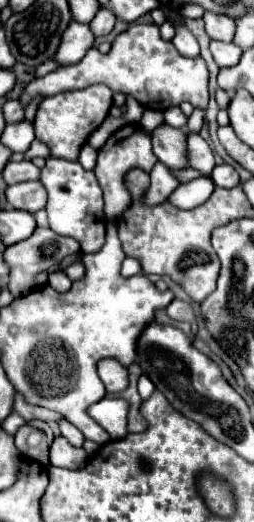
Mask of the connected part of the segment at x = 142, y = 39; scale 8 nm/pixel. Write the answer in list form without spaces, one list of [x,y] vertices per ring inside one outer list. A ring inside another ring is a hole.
[[[155,23],[149,25],[131,25],[127,31],[119,33],[111,50],[107,55],[101,55],[95,47],[87,51],[87,55],[77,65],[65,65],[57,71],[33,79],[23,95],[21,101],[27,105],[37,95],[57,95],[61,91],[89,87],[93,83],[105,83],[113,91],[129,93],[133,95],[141,105],[149,105],[149,109],[165,111],[173,105],[179,105],[183,101],[189,101],[193,107],[207,107],[209,101],[209,71],[201,57],[197,59],[185,59],[179,55],[175,45],[171,41],[163,41],[159,35],[159,27]]]

